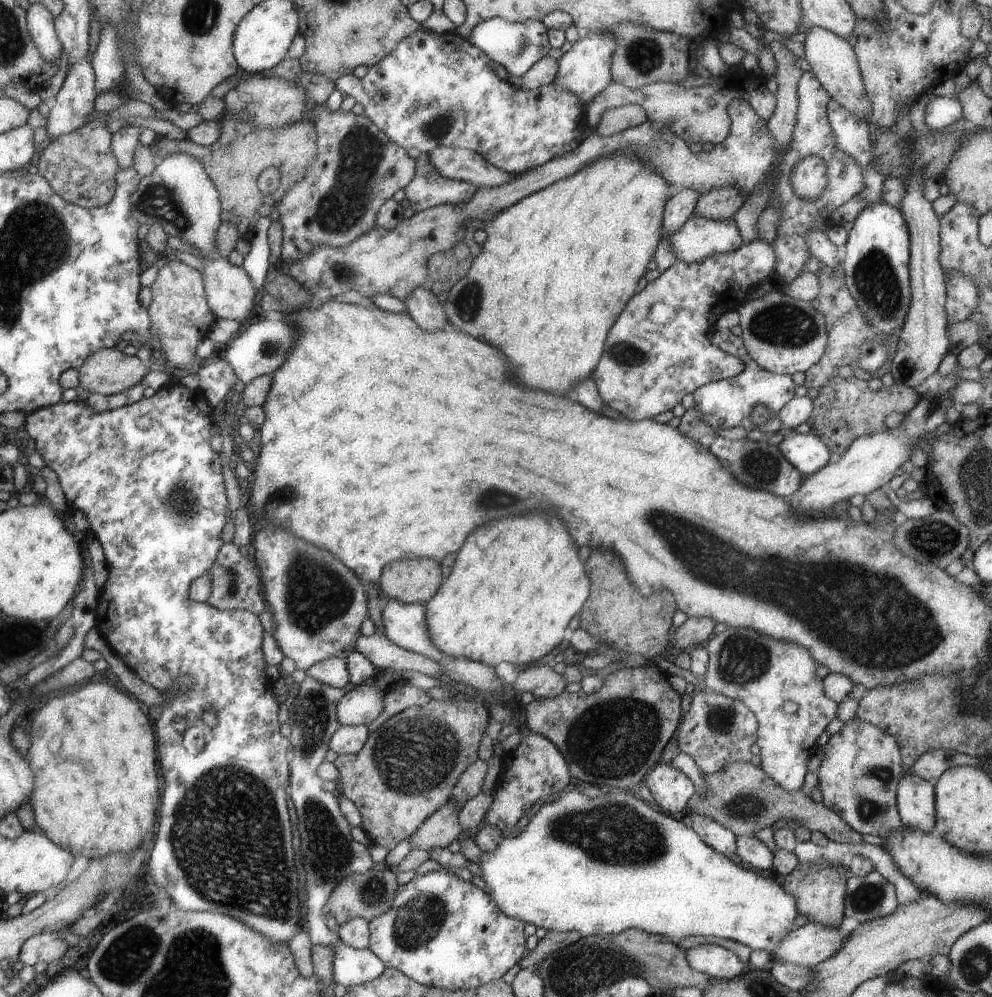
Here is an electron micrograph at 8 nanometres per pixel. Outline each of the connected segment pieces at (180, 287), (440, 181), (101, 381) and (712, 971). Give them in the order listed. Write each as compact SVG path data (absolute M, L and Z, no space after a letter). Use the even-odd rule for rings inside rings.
M173 257L158 269L150 289L151 302L146 309L149 318L149 334L157 338L161 349L160 356L167 364L193 368L192 374L187 374L176 382L195 389L198 383L197 369L204 363L196 357L195 346L208 337L208 331L214 320L228 320L228 318L217 318L209 310L200 272Z
M410 148L406 152L416 160L415 174L404 186L404 198L413 212L445 203L453 203L460 207L460 204L466 203L466 200L475 194L476 185L441 176L433 168L426 152L416 148Z
M111 347L93 353L79 370L80 386L90 394L116 395L140 383L141 378L148 374L149 368L147 362L143 364L139 358L135 358L135 355L126 355L121 351L121 347Z
M702 944L686 950L692 969L705 973L714 980L731 980L743 972L743 962L732 951L719 945Z

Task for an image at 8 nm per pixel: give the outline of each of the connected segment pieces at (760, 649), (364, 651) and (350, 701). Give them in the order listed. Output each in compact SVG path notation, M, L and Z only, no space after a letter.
M726 627L723 632L713 634L704 649L708 652L708 665L702 676L705 686L711 693L741 701L751 710L758 724L756 744L759 747L760 767L786 791L799 790L803 776L807 774L807 758L813 754L815 738L823 732L839 706L823 694L822 680L815 677L817 664L811 654L801 645L777 642L741 627Z
M376 632L371 636L357 636L353 651L367 657L371 664L377 669L388 670L415 670L434 678L447 681L444 668L432 658L414 653L395 646L386 636L378 635Z
M372 680L358 684L345 693L336 704L336 719L340 725L366 725L383 708L383 697L387 688L378 688Z

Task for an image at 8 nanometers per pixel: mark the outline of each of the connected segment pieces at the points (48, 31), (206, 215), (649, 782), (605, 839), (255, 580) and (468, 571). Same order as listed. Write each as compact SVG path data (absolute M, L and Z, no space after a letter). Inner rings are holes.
M31 3L28 7L28 27L41 54L52 63L65 52L55 30L55 16L43 4Z
M175 153L166 156L161 162L156 162L156 166L149 176L140 178L137 192L133 191L131 213L139 224L159 223L167 236L177 236L186 246L196 246L204 253L211 253L216 249L215 234L221 223L219 193L203 165L188 154Z
M665 763L653 768L649 776L645 777L644 784L655 804L671 815L687 808L696 792L685 773Z
M567 789L563 790L561 795L562 797L560 796L550 804L541 804L535 813L524 819L515 833L504 835L495 851L481 855L481 863L478 867L481 869L485 886L489 888L489 896L496 901L497 908L505 913L505 916L521 920L522 923L533 924L533 926L546 931L575 930L581 937L617 934L629 927L638 928L646 933L665 935L669 939L675 938L675 940L683 938L683 936L717 936L717 938L735 940L735 942L745 944L751 950L766 950L770 955L791 932L791 921L797 915L795 898L789 892L781 890L771 876L763 878L757 872L747 872L747 870L735 866L731 860L727 860L722 854L717 854L709 845L697 838L695 830L691 830L689 826L681 824L675 818L669 818L669 816L649 808L634 793L631 796L631 791L603 789L603 796L588 798L583 793Z
M225 543L220 548L216 560L207 570L211 579L211 592L206 603L220 610L249 611L254 615L265 609L264 588L260 582L260 572L251 559L241 556L233 543Z
M549 512L491 520L489 524L481 524L481 528L477 528L477 532L473 532L473 536L469 536L469 540L465 540L465 548L461 548L461 552L457 552L457 558L455 558L455 564L453 564L451 574L445 578L443 584L440 584L440 588L436 594L424 604L428 636L431 637L431 640L435 642L435 646L442 653L445 653L446 656L466 658L467 660L477 661L493 668L499 662L511 662L512 664L537 662L539 658L545 656L551 648L555 648L563 640L572 616L580 612L584 600L588 598L590 586L589 576L587 576L586 570L583 570L583 564L577 558L577 548L569 540L569 536L567 536L565 526L561 524L561 520L553 518Z

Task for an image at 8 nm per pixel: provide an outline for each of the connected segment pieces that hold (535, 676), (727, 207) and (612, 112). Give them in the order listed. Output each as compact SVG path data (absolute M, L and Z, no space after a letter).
M536 664L519 671L512 686L519 693L531 692L535 697L551 698L561 694L565 684L563 677L552 667Z
M731 185L711 189L699 194L693 214L711 220L732 218L745 198L746 195L739 194L739 189Z
M624 104L604 110L599 116L594 131L600 137L608 137L622 130L647 121L645 111L638 104Z

